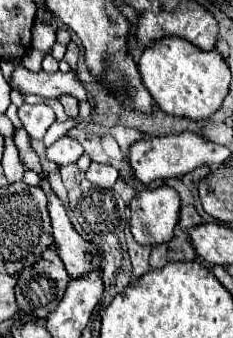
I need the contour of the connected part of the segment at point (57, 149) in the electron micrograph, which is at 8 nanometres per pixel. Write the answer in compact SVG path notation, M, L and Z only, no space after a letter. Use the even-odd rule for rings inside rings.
M63 136L61 140L57 140L53 146L47 148L47 160L55 162L57 166L65 166L65 164L75 164L83 154L83 146L69 136Z

